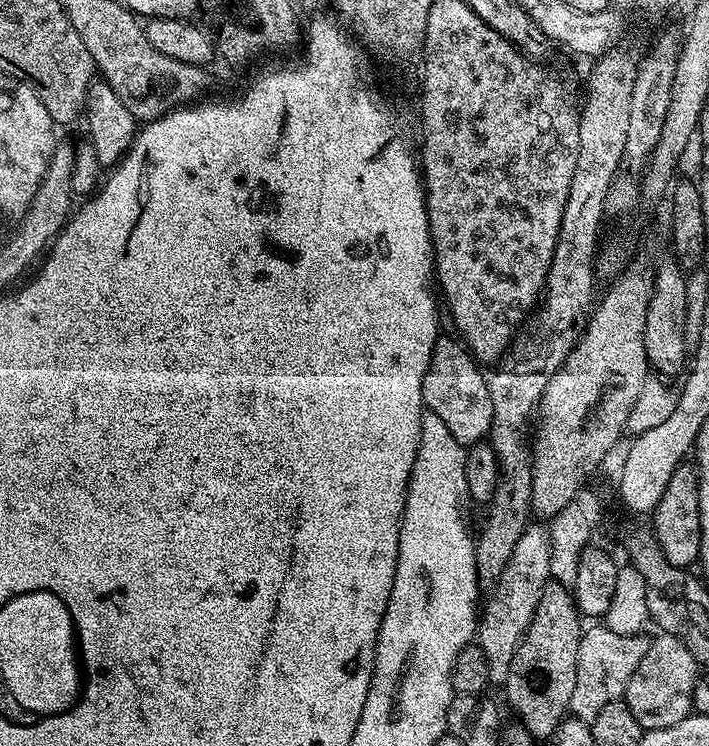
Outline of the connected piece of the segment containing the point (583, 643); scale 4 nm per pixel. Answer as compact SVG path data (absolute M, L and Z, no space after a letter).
M597 626L583 633L578 646L578 678L574 678L574 698L570 698L570 712L577 720L592 721L598 718L606 702L623 697L630 682L630 674L638 670L638 662L648 649L649 637L641 634L614 634L614 630Z

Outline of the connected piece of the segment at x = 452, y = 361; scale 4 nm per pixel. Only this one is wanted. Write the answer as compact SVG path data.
M444 338L437 341L423 379L422 394L425 409L438 415L449 427L450 434L468 448L483 441L492 428L493 403L485 373L482 374L475 359L457 341L454 342Z

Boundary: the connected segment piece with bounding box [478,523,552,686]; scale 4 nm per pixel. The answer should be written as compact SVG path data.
M533 523L522 538L518 538L518 546L514 546L514 554L510 554L510 562L506 562L506 570L496 580L491 589L492 597L488 605L483 605L482 615L478 620L478 643L486 654L488 663L488 679L493 685L503 685L510 674L510 666L514 662L514 654L534 618L534 610L538 610L538 602L544 593L544 587L550 583L551 550L549 529L543 524Z

